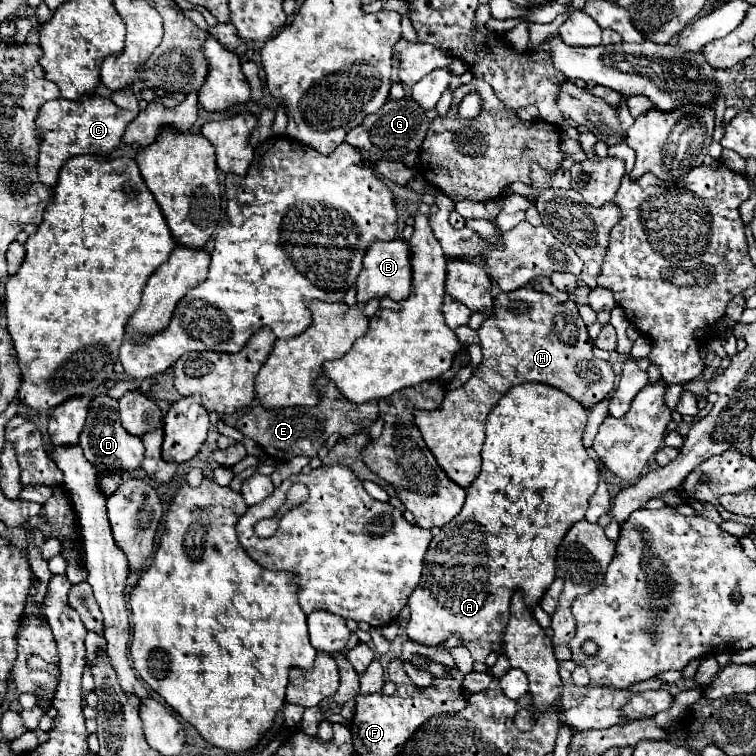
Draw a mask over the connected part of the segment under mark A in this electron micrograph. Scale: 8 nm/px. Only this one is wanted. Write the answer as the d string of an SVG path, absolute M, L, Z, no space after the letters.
M542 383L516 385L498 401L486 421L482 471L468 487L460 515L432 537L420 585L408 599L410 621L406 635L410 641L438 647L450 635L456 635L464 641L474 661L482 663L488 653L502 651L502 635L514 591L520 589L524 593L530 609L540 603L546 587L556 579L556 551L568 529L584 519L588 499L598 485L598 463L588 457L582 445L588 413L560 389Z

